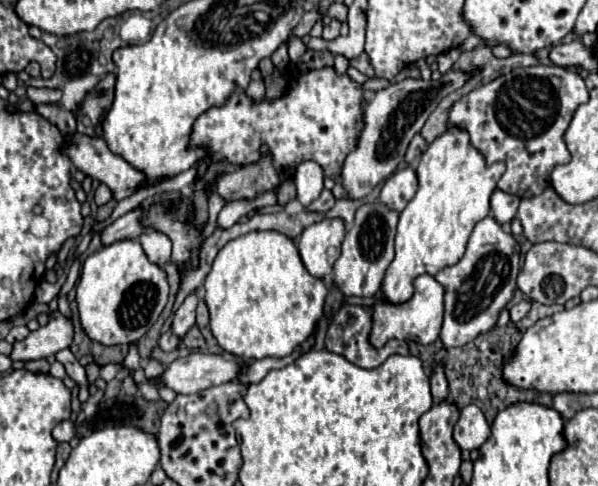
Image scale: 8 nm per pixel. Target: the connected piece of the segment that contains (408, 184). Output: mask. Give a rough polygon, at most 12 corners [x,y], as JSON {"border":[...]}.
{"border":[[407,166],[387,178],[379,200],[401,212],[417,192]]}

